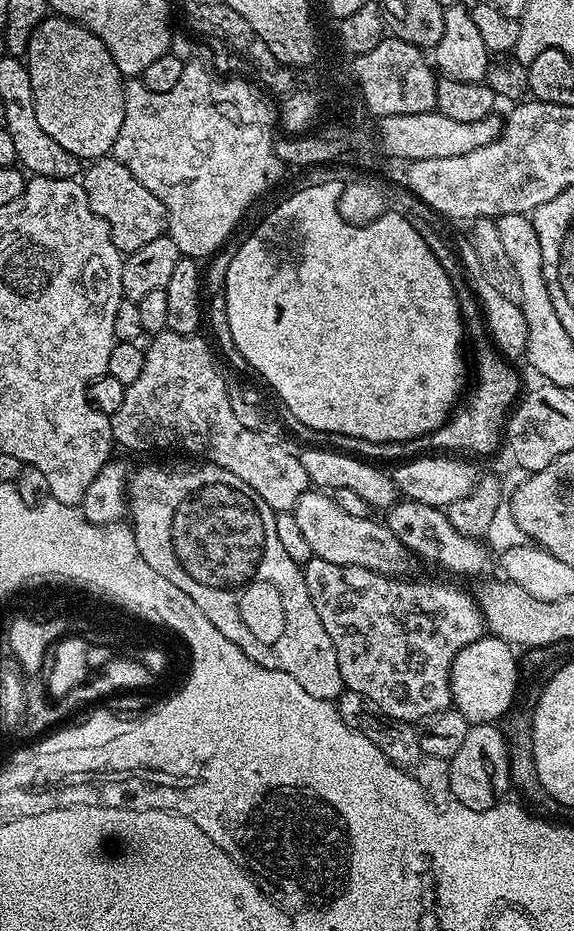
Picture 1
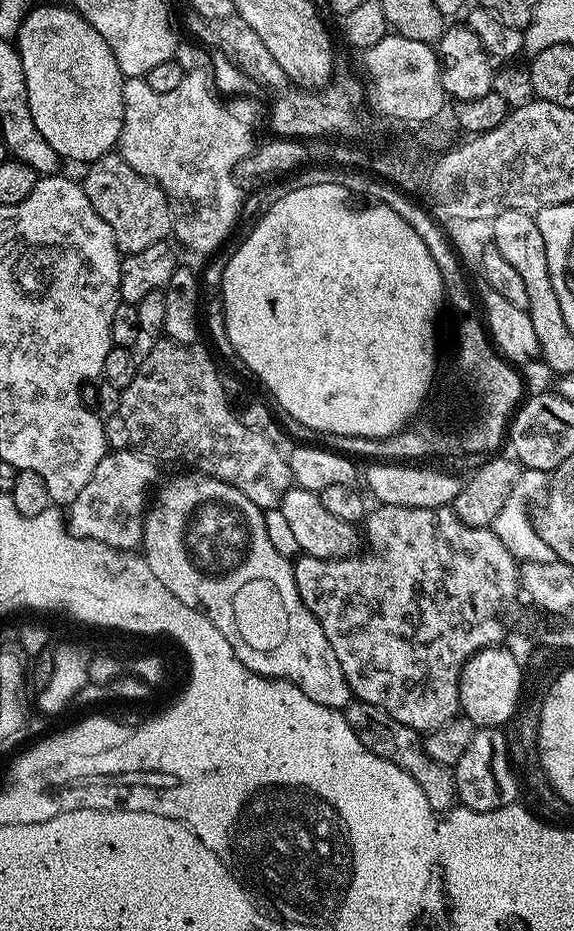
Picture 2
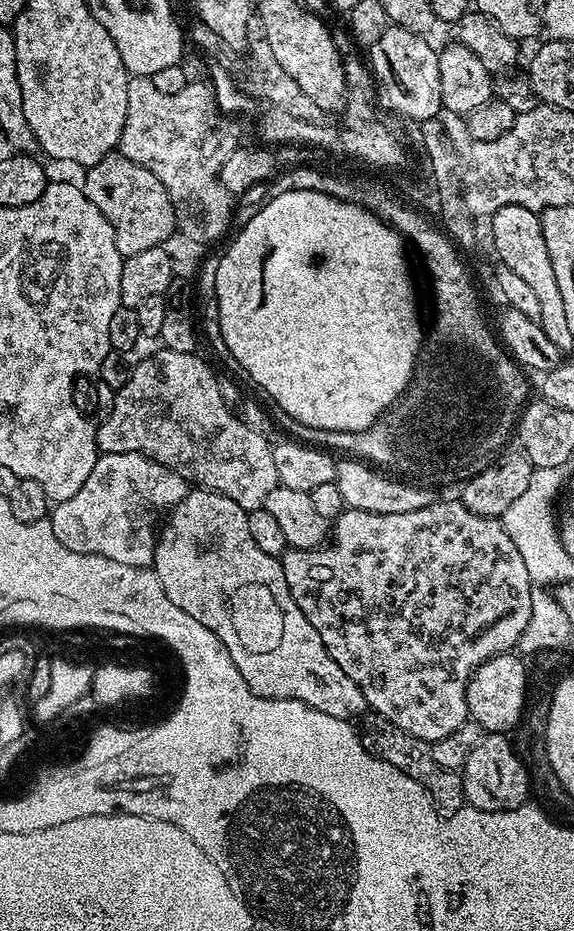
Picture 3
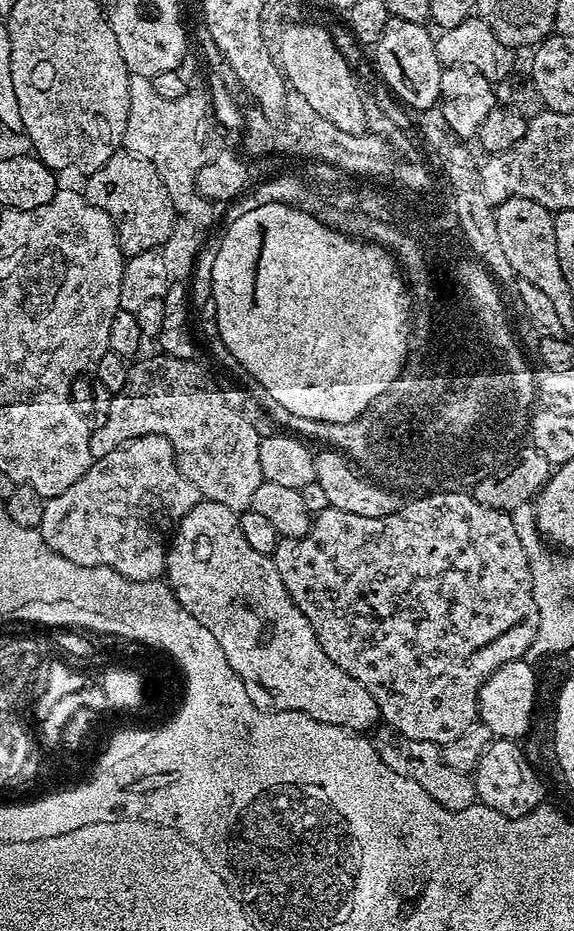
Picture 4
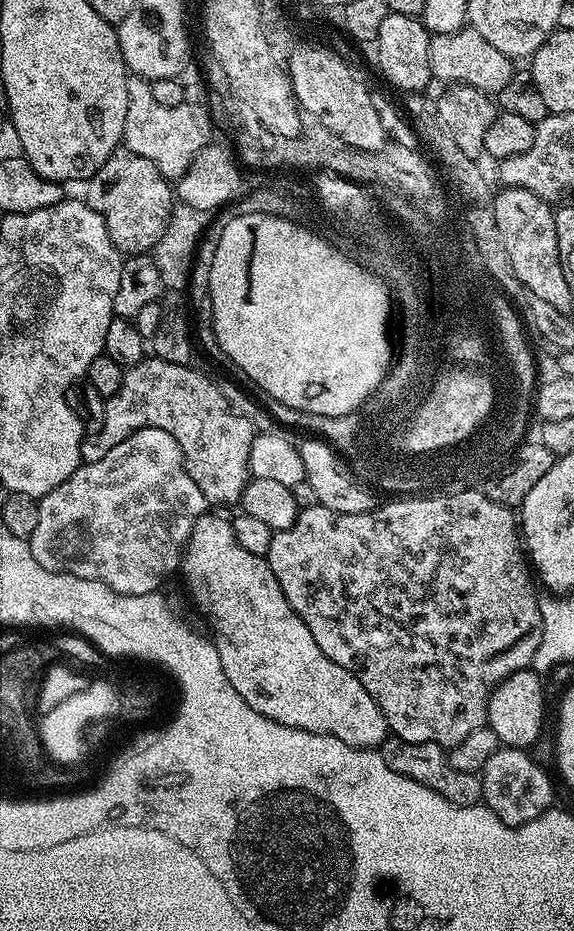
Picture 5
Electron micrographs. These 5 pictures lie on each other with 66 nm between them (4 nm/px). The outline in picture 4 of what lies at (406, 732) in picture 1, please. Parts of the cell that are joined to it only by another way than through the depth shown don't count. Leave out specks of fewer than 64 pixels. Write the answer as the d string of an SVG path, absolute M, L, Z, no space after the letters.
M380 726L371 737L374 750L394 774L402 774L402 778L410 778L410 782L418 782L434 802L438 802L446 810L457 812L466 810L471 804L477 803L476 781L469 773L454 770L442 762L441 745L434 742L422 742L418 738L406 738L406 734L394 731L393 728Z

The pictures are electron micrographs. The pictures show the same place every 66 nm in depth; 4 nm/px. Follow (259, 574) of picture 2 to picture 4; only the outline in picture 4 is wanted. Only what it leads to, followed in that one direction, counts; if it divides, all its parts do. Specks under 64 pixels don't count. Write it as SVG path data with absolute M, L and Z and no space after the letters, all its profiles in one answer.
M201 498L180 519L179 524L176 525L170 537L168 545L166 583L171 588L172 593L175 594L177 602L191 616L198 618L198 622L202 622L202 626L206 626L206 630L210 630L210 634L214 634L214 638L218 638L218 646L222 646L222 654L226 654L226 662L230 662L234 674L238 674L242 686L246 686L246 694L250 694L250 702L254 702L254 706L263 708L265 712L304 712L307 716L314 718L318 722L326 722L330 726L347 728L348 731L357 734L367 733L381 723L378 702L374 702L374 698L370 698L370 690L366 690L366 686L362 686L362 682L354 682L354 678L350 678L350 674L346 674L346 670L342 670L342 666L334 666L334 662L330 662L330 658L326 658L326 650L322 650L322 646L318 642L318 638L314 634L306 614L302 614L302 610L298 610L298 606L290 598L290 594L282 582L282 574L278 574L278 566L275 559L266 554L258 554L258 550L253 550L246 543L246 538L242 538L240 533L238 513L230 510L230 506L222 506L222 502L214 502L213 500Z

